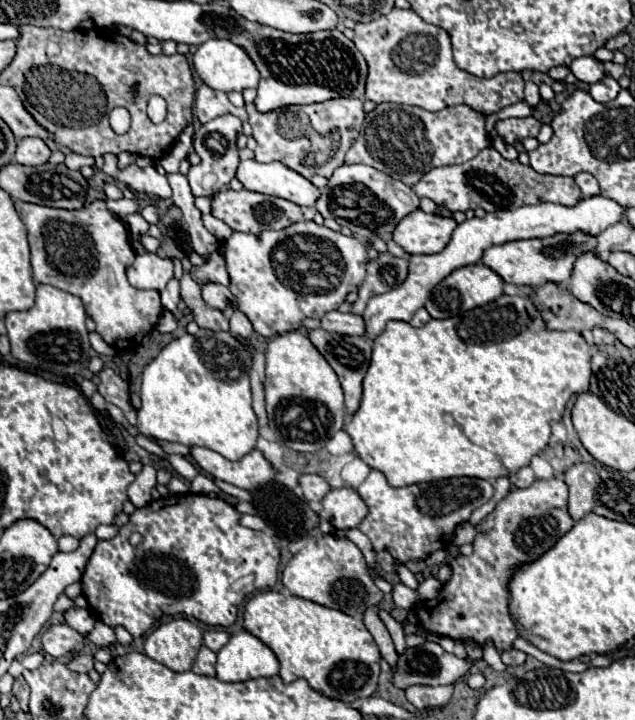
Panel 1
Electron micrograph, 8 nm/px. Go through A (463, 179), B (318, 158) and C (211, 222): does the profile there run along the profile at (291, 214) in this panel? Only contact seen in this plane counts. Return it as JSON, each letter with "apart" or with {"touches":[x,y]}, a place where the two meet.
{"A":"apart","B":"apart","C":{"touches":[223,221]}}

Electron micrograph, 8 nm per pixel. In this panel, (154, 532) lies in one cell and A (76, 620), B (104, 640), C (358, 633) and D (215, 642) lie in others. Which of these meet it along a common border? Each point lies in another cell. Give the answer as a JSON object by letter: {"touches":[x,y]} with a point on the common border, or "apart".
{"A":{"touches":[91,612]},"B":{"touches":[105,624]},"C":{"touches":[263,589]},"D":{"touches":[221,628]}}

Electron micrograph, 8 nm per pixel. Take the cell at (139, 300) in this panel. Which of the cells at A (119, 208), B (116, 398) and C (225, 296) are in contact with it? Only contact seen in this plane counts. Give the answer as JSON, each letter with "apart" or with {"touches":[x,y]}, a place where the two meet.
{"A":{"touches":[111,212]},"B":"apart","C":"apart"}

